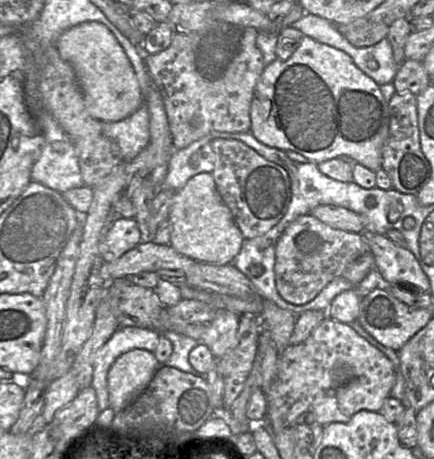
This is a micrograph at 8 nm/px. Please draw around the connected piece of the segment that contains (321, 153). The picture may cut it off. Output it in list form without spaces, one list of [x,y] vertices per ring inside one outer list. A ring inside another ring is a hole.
[[[305,35],[302,38],[301,44],[289,59],[282,61],[277,58],[265,67],[254,90],[250,117],[251,133],[257,140],[267,146],[278,148],[283,151],[293,150],[305,156],[311,163],[315,164],[338,158],[340,155],[347,155],[356,160],[358,164],[362,164],[374,172],[382,168],[382,149],[389,135],[390,115],[389,103],[385,100],[380,90],[380,86],[377,85],[373,79],[364,74],[355,65],[349,55],[339,49],[320,43]]]

